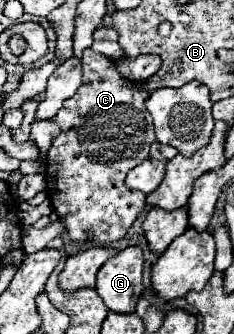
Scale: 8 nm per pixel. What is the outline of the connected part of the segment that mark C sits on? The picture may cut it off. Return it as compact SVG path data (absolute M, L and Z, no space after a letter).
M91 48L83 52L81 62L83 84L51 118L61 130L47 152L47 192L71 240L113 244L145 210L145 194L129 190L125 176L149 158L149 146L155 142L151 114L145 108L149 94L127 88L127 80L113 68L113 62Z

